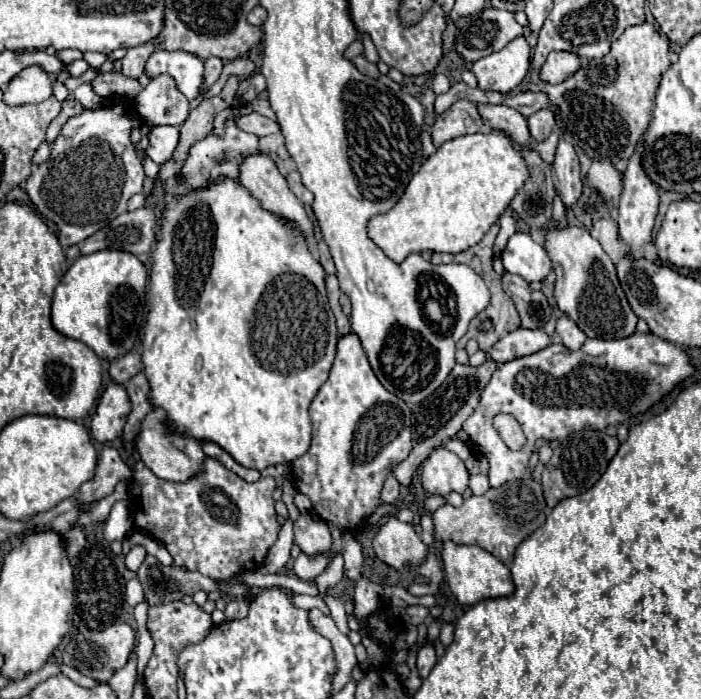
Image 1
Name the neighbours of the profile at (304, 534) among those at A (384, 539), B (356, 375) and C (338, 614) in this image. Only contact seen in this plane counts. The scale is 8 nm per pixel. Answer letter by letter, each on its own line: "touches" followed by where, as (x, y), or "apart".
A: apart
B: touches (319, 518)
C: apart

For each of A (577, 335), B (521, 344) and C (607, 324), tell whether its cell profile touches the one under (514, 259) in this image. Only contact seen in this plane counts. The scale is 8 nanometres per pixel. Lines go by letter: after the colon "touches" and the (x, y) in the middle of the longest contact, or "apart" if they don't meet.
A: apart
B: apart
C: touches (547, 254)

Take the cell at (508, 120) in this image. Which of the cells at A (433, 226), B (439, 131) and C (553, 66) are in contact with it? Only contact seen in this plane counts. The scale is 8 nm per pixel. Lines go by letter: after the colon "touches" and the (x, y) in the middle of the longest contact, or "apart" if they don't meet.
A: touches (508, 135)
B: touches (479, 113)
C: apart

